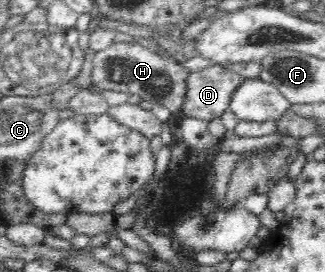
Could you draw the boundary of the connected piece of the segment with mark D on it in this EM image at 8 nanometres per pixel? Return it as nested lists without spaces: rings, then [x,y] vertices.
[[[219,63],[187,77],[187,95],[177,117],[204,120],[220,118],[230,109],[233,93],[245,83],[238,73],[225,69]]]

